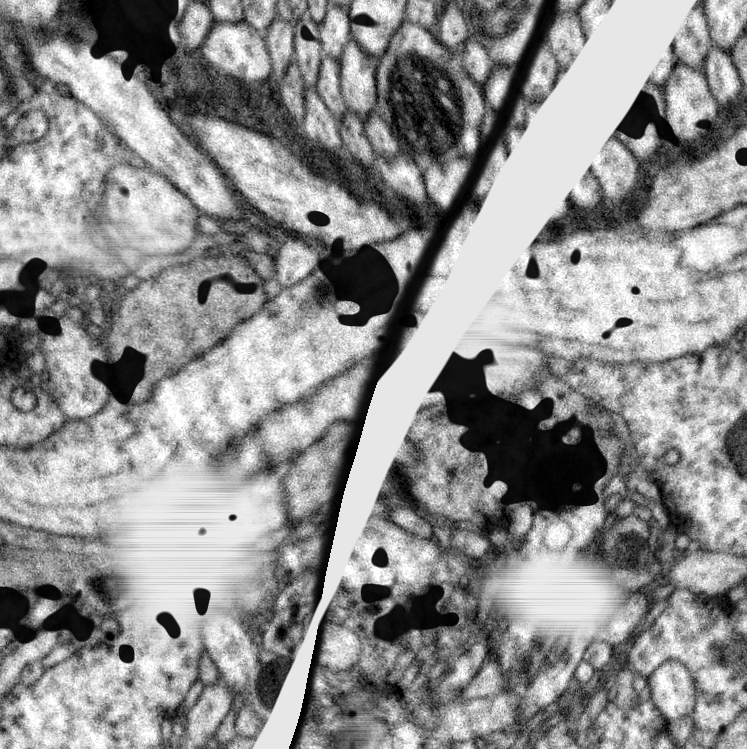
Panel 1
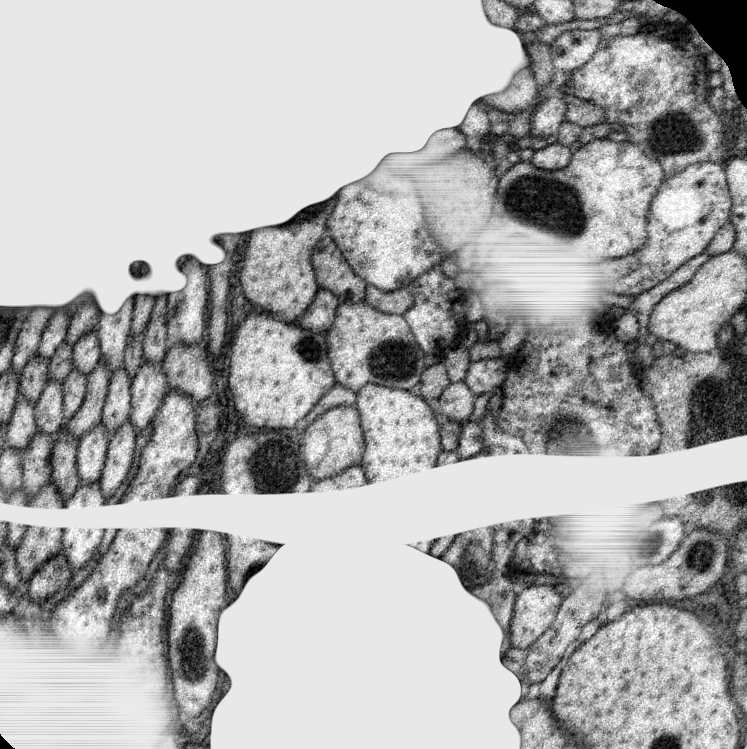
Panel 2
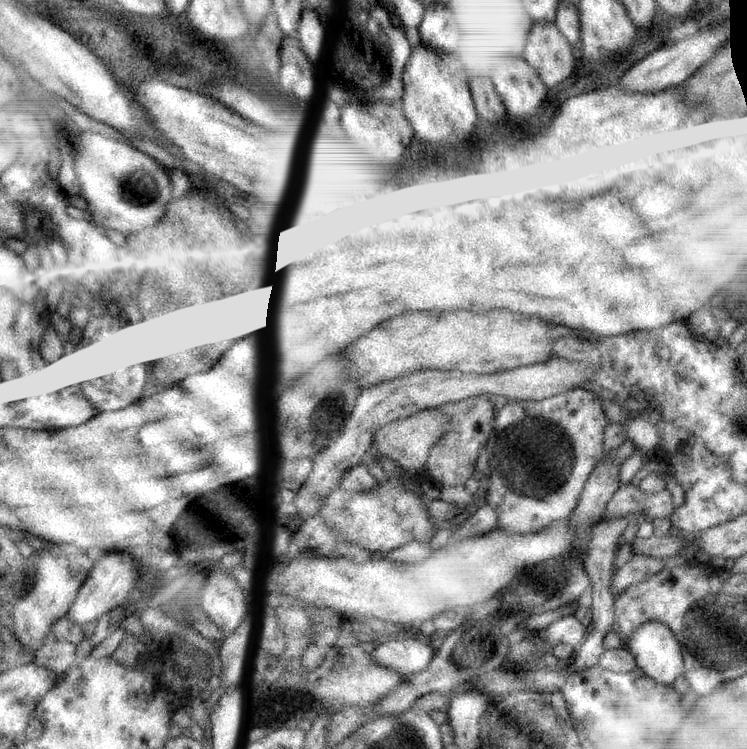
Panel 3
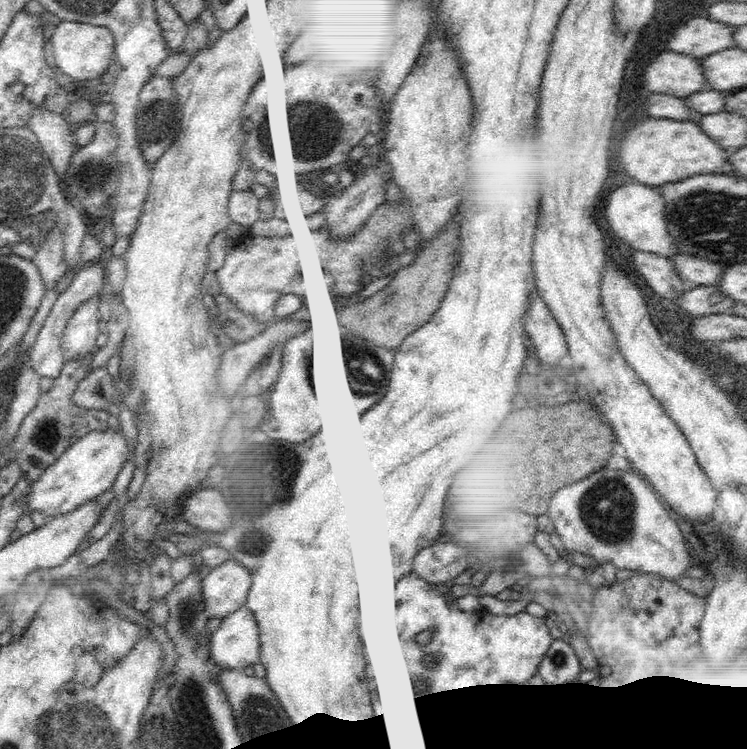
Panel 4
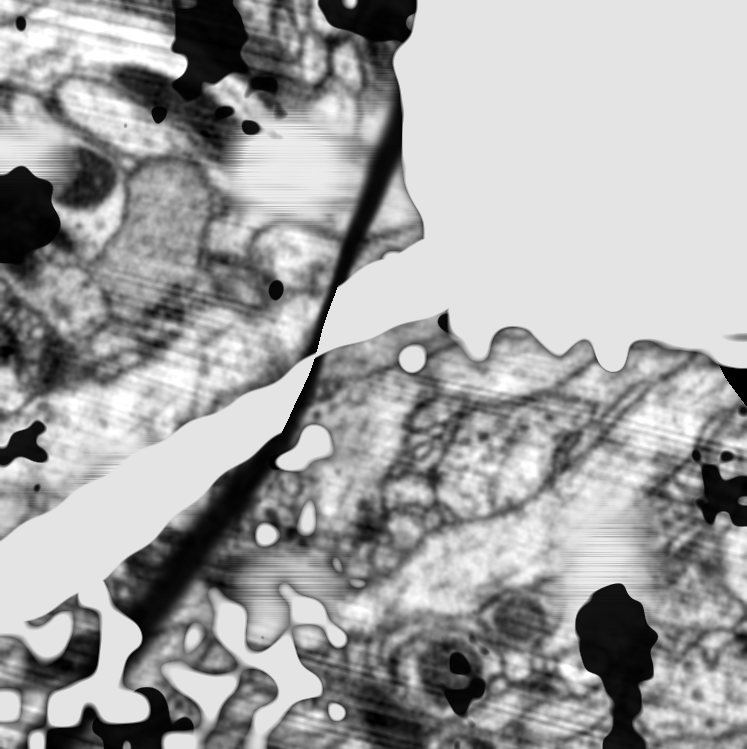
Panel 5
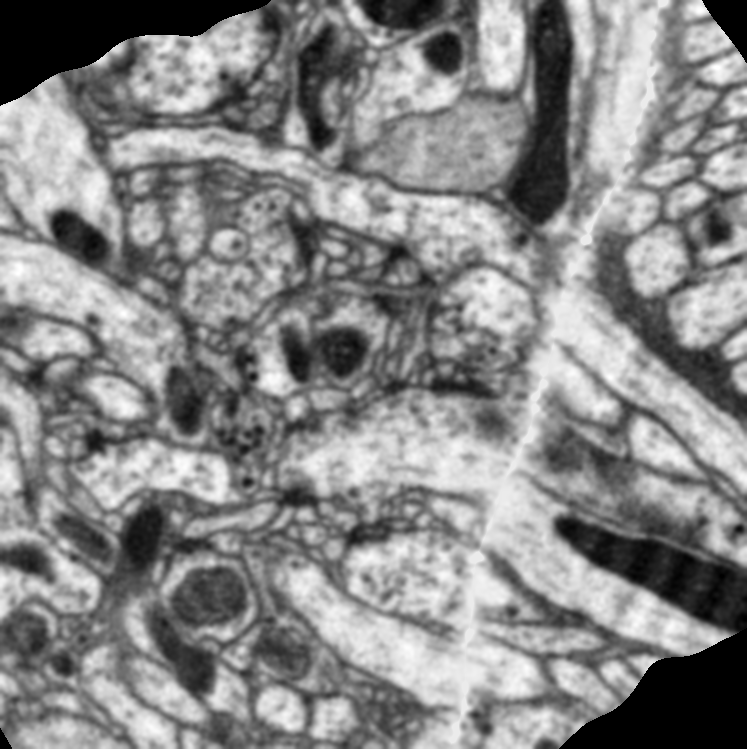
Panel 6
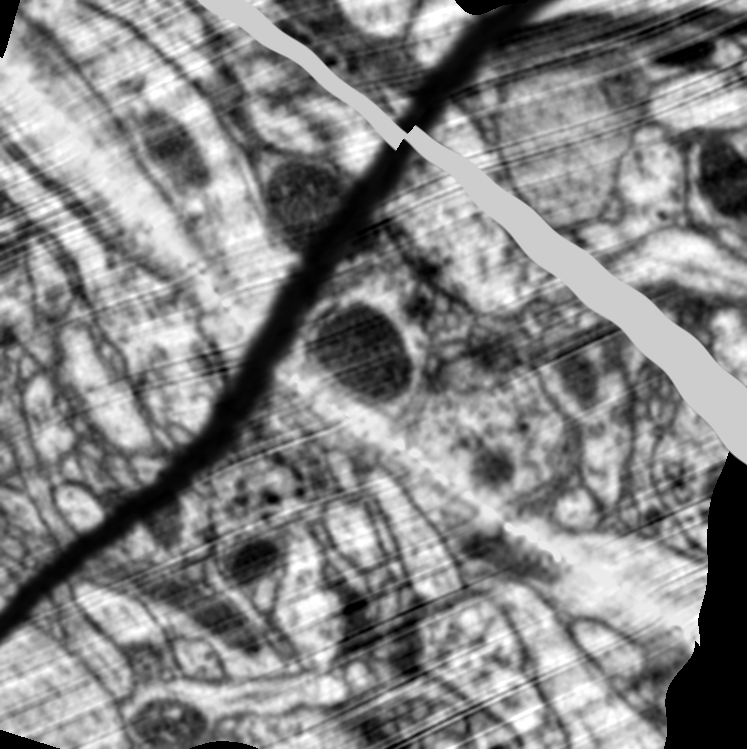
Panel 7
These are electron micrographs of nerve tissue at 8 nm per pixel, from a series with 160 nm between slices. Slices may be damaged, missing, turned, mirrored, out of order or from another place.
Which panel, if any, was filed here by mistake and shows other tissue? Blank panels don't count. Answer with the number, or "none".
2

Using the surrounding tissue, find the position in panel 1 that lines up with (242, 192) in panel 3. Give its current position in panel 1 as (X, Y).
(272, 224)

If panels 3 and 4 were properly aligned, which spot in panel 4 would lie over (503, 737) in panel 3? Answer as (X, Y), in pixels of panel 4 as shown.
(6, 197)

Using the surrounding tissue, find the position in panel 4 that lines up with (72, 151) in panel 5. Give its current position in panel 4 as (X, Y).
(644, 528)

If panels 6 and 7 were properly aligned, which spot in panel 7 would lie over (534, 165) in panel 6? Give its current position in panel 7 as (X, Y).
(508, 93)

